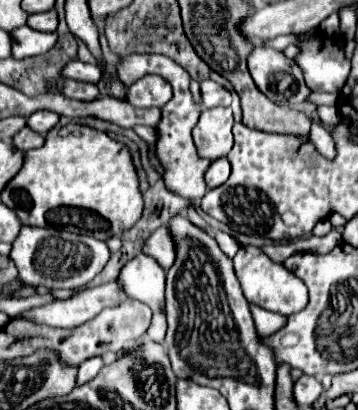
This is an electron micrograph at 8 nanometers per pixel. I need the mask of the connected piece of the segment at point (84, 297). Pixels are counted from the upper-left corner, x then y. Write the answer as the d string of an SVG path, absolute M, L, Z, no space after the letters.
M114 280L98 288L88 288L68 300L54 300L46 306L32 308L22 316L30 320L40 320L44 324L52 324L56 328L74 328L84 324L86 320L92 320L104 308L118 306L122 298L124 294L120 282Z

